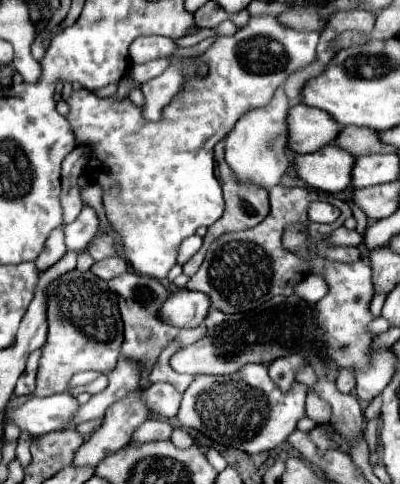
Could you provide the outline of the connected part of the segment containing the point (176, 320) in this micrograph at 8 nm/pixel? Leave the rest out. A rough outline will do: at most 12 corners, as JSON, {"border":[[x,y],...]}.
{"border":[[192,290],[172,292],[162,318],[178,328],[196,328],[210,298]]}

